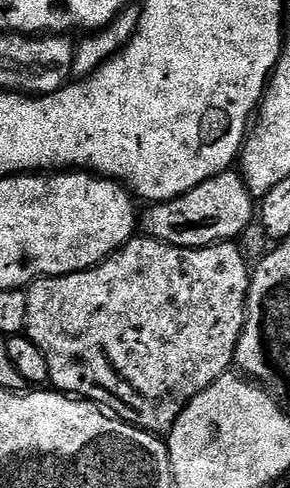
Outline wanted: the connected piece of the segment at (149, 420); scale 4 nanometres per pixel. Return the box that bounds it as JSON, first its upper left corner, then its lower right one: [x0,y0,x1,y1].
[24,237,251,437]

